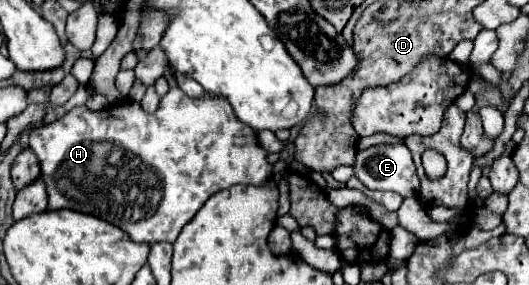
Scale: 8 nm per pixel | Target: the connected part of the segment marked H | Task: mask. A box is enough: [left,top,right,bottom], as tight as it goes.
[30,87,272,243]

